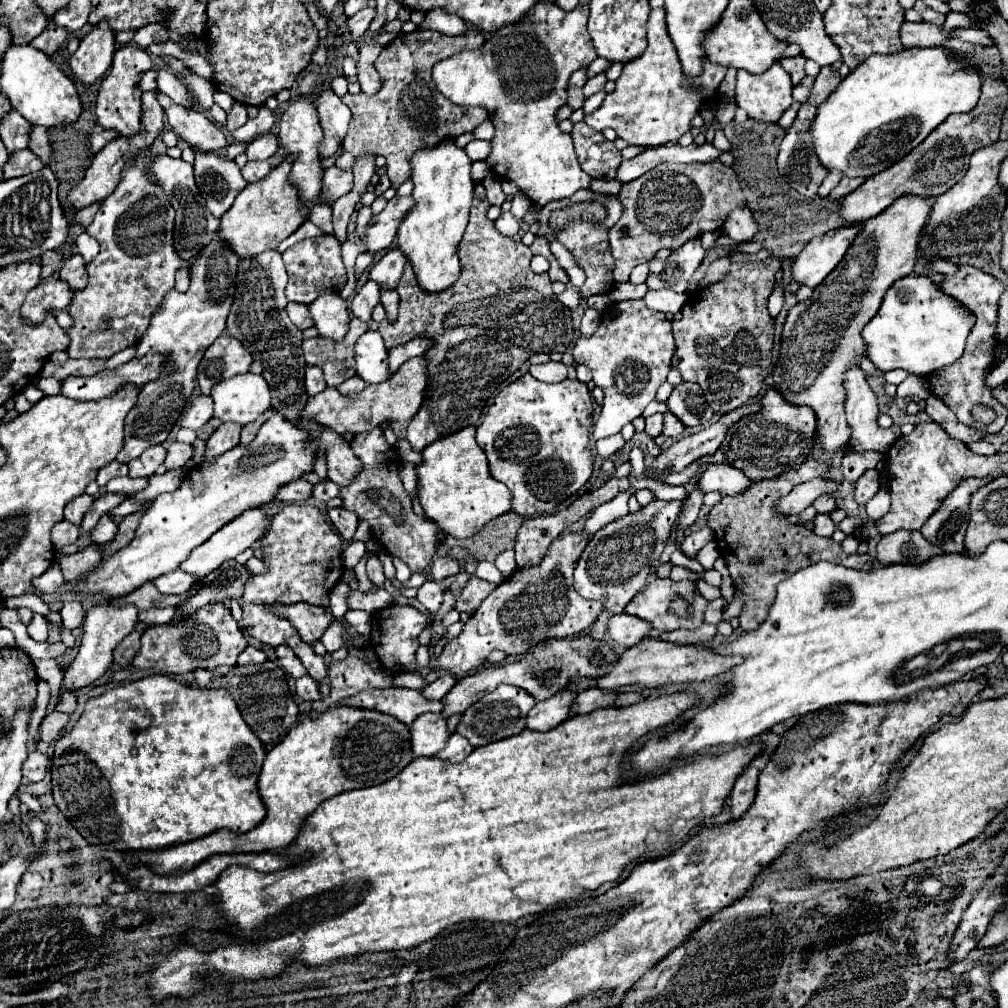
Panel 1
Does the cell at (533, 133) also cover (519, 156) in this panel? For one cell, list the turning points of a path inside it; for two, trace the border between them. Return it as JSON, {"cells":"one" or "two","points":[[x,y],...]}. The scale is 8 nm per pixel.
{"cells":"one","points":[[526,148]]}

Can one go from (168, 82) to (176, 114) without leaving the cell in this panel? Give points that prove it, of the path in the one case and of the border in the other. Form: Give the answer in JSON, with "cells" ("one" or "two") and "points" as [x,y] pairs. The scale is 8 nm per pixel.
{"cells":"two","points":[[158,91],[167,95],[179,106],[197,109]]}

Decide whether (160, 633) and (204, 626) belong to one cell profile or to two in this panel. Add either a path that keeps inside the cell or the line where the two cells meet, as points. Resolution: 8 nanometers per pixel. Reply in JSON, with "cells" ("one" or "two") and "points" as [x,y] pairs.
{"cells":"one","points":[[181,630]]}

